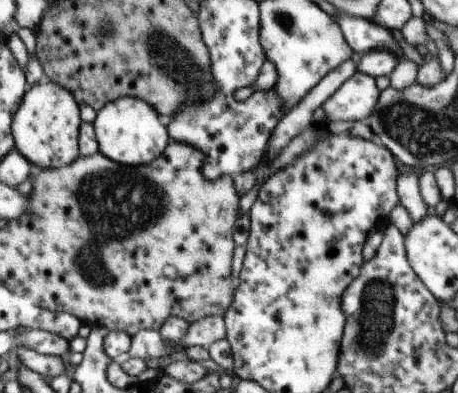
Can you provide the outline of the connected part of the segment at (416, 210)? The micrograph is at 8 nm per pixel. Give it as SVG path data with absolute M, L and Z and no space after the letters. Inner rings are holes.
M407 168L409 170L408 173L399 173L398 175L396 191L399 197L400 205L407 211L407 213L409 213L409 216L412 218L414 223L419 223L419 221L422 221L428 215L428 206L425 204L425 201L420 195L418 177L421 173L415 172L415 168Z

